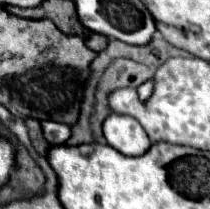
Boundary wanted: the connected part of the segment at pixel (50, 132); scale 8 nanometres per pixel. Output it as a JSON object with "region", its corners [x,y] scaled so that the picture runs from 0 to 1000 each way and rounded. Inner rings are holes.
{"region":[[[214,574],[195,584],[195,612],[205,612],[205,651],[214,670],[243,689],[243,699],[271,699],[271,689],[310,689],[338,651],[338,622],[329,603],[290,593],[290,584],[252,584],[252,574]]]}

